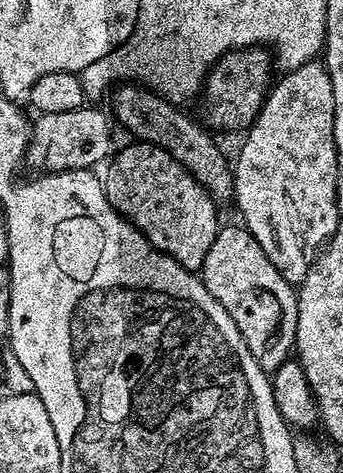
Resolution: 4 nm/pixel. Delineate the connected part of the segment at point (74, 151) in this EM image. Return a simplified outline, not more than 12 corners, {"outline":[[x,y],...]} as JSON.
{"outline":[[82,107],[40,114],[24,164],[93,169],[109,153],[111,121]]}

